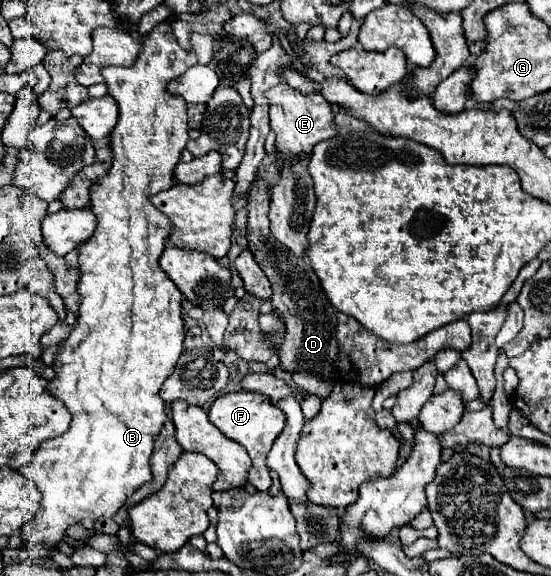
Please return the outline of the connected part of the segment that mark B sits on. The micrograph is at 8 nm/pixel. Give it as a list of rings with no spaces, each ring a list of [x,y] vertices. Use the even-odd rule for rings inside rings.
[[[161,23],[155,31],[141,39],[143,49],[133,67],[107,67],[101,71],[109,95],[119,105],[119,121],[111,133],[113,165],[109,173],[91,189],[91,211],[97,217],[97,229],[89,241],[77,247],[81,273],[79,319],[69,339],[61,345],[61,353],[53,365],[57,377],[49,383],[49,393],[53,393],[53,397],[57,397],[69,409],[73,419],[69,429],[61,437],[45,441],[31,461],[33,483],[43,495],[41,511],[33,521],[21,527],[23,547],[31,559],[49,559],[51,551],[59,547],[71,525],[77,525],[83,519],[97,521],[99,517],[113,517],[125,505],[129,495],[153,479],[153,441],[167,421],[167,409],[159,397],[159,391],[183,353],[185,323],[181,313],[183,295],[159,267],[159,257],[173,227],[169,225],[169,219],[153,207],[149,197],[171,189],[175,165],[179,163],[181,151],[189,141],[187,103],[181,97],[169,95],[167,83],[181,77],[181,73],[193,65],[211,63],[219,47],[209,35],[197,33],[191,37],[191,43],[193,51],[181,49],[169,23]]]

